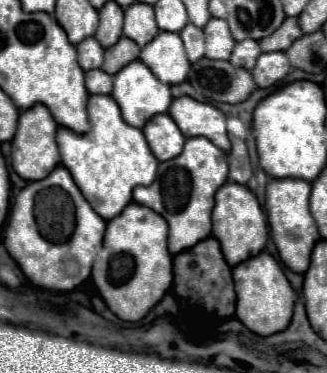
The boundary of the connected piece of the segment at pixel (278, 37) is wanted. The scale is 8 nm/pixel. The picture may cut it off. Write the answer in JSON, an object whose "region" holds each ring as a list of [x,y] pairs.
{"region":[[[285,18],[283,24],[267,38],[259,40],[261,52],[275,52],[275,50],[287,50],[299,36],[301,36],[299,20],[297,18]]]}

